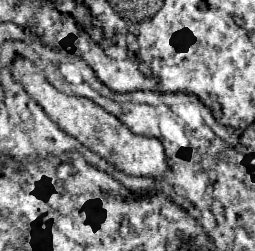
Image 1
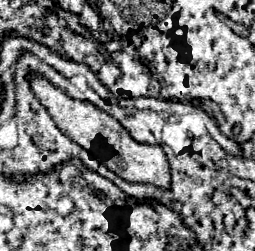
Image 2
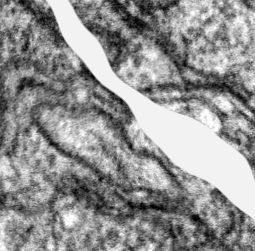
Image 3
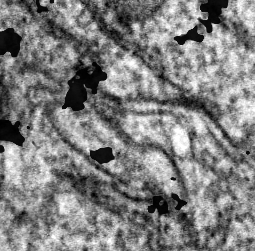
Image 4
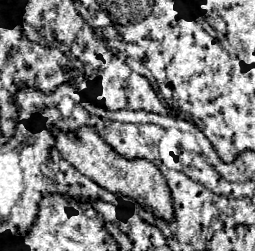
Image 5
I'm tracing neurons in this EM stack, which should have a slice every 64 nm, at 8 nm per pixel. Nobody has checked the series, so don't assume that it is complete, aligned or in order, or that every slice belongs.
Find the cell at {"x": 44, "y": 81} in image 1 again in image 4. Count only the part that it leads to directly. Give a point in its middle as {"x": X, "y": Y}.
{"x": 92, "y": 133}

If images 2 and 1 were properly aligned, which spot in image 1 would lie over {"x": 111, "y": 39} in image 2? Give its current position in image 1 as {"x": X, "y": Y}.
{"x": 105, "y": 36}

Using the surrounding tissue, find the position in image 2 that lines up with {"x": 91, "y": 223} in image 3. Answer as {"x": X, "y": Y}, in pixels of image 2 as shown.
{"x": 86, "y": 212}

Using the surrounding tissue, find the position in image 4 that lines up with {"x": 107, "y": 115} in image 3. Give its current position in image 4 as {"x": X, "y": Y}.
{"x": 100, "y": 110}

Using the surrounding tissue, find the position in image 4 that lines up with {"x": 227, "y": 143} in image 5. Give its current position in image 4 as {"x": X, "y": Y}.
{"x": 239, "y": 131}

